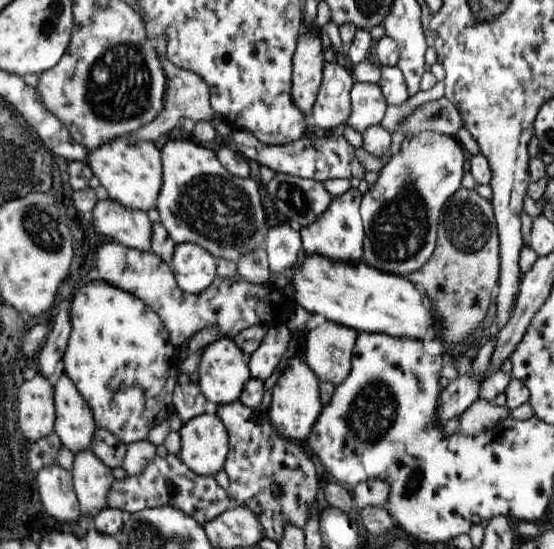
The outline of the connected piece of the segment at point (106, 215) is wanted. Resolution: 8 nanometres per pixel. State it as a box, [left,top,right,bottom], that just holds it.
[89,197,152,251]

